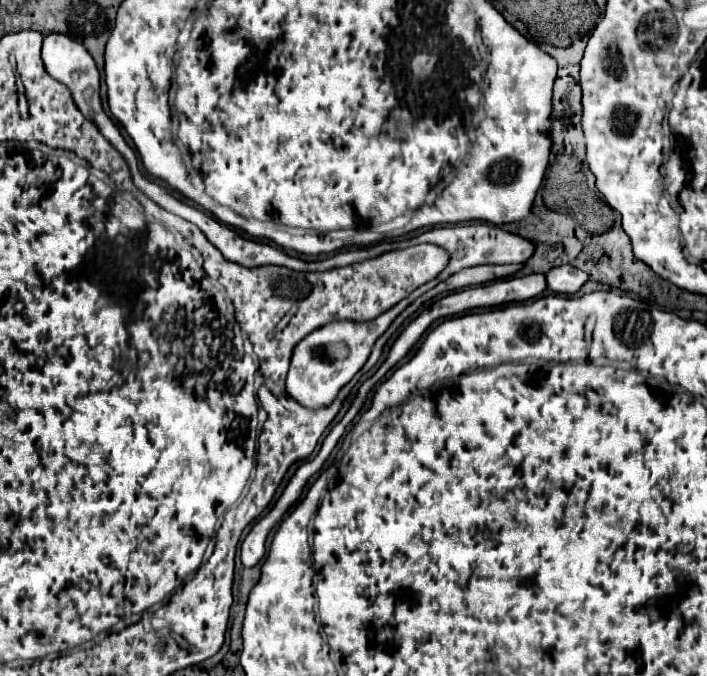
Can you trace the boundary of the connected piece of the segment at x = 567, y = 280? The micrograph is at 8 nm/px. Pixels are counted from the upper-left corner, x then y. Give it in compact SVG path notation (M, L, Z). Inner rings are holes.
M569 264L557 266L557 270L549 270L547 274L547 286L557 294L575 294L587 280L589 276L583 270Z

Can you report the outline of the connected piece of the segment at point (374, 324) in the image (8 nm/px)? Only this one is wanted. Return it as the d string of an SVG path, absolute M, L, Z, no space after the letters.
M397 306L387 310L371 322L356 323L350 320L333 320L329 326L315 330L303 342L297 344L291 358L291 368L287 374L287 394L309 410L319 410L329 406L339 390L363 368L367 362L375 340L391 326L397 318Z

